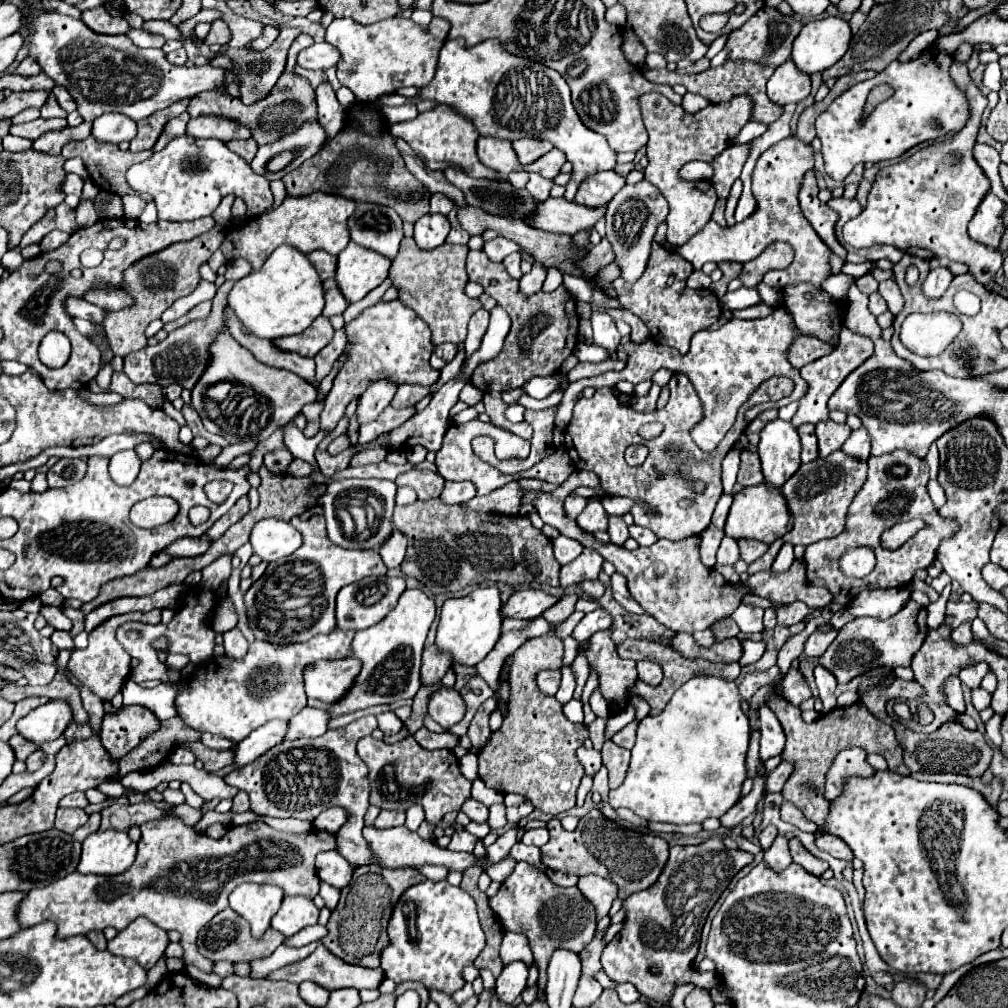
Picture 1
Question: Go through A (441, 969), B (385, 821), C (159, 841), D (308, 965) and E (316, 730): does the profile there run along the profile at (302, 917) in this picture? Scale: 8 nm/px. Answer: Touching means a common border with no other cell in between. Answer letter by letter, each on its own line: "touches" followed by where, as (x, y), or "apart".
A: apart
B: apart
C: touches (299, 895)
D: apart
E: apart

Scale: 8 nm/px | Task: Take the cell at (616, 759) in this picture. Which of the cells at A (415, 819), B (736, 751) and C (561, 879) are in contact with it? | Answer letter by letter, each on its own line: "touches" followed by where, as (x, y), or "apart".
A: apart
B: touches (625, 773)
C: apart

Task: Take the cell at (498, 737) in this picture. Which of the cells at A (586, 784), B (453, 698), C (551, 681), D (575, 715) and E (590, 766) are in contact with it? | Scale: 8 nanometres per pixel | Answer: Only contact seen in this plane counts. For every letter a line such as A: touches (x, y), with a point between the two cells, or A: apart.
A: touches (577, 789)
B: apart
C: touches (536, 682)
D: touches (566, 717)
E: touches (579, 761)

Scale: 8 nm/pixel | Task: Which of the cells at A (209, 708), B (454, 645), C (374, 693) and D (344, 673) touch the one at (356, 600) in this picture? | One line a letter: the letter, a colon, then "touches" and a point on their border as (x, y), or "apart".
A: touches (346, 630)
B: apart
C: touches (383, 617)
D: apart

